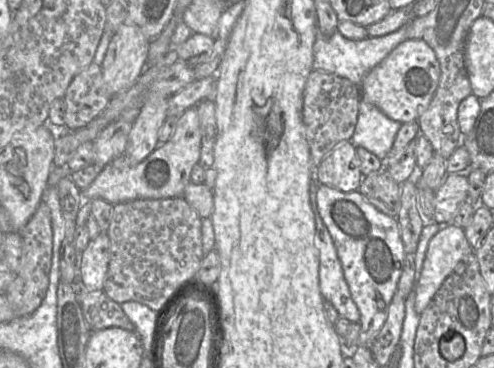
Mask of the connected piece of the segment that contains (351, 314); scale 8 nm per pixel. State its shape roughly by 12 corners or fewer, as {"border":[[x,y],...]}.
{"border":[[310,182],[324,300],[350,322],[360,318],[332,237],[317,209],[320,183]]}

